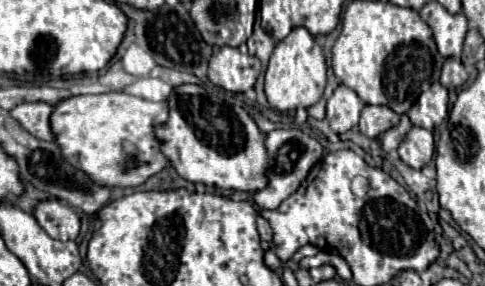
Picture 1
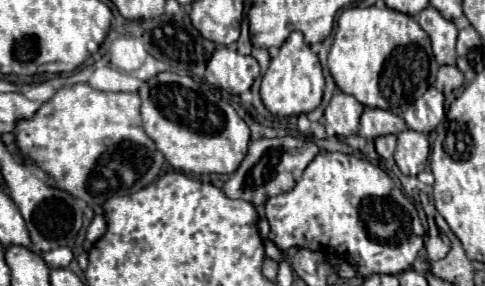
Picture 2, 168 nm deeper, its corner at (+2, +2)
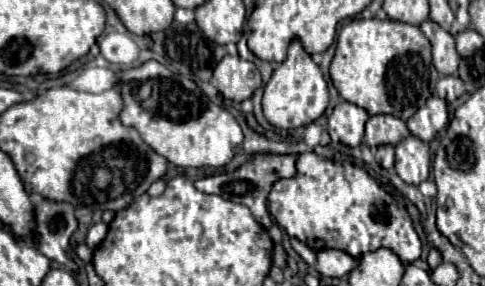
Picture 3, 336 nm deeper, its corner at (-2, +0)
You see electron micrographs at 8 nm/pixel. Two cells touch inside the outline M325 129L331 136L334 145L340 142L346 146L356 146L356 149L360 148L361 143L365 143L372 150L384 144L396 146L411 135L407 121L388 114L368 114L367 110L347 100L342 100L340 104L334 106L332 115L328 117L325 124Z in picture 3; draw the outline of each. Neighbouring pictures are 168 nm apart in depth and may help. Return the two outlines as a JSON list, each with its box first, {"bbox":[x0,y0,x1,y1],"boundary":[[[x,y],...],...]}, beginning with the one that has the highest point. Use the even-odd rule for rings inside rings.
[{"bbox":[325,100,371,148],"boundary":[[[342,100],[340,104],[334,106],[332,115],[328,117],[325,124],[327,133],[331,136],[333,144],[346,144],[346,146],[356,146],[360,148],[363,143],[365,124],[371,114],[367,110]]]},{"bbox":[363,114,410,150],"boundary":[[[388,114],[370,115],[365,124],[363,143],[375,150],[384,144],[396,146],[410,135],[407,121]]]}]

